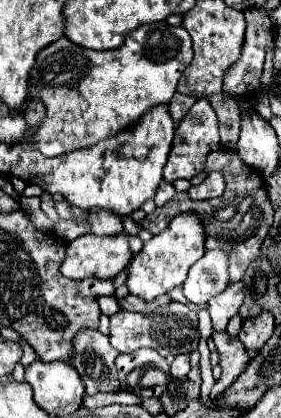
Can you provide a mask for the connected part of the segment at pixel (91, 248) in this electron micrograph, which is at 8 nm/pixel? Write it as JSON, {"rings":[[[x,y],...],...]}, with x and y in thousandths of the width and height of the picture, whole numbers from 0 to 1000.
{"rings":[[[299,560],[242,584],[235,622],[214,651],[256,670],[292,670],[313,660],[406,665],[456,636],[470,612],[456,565],[441,560],[413,569]]]}

